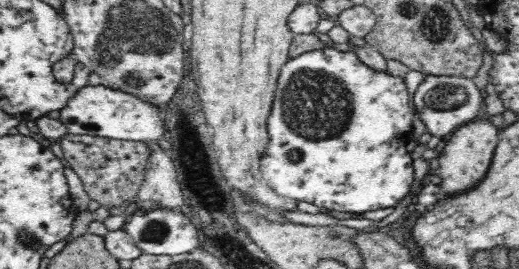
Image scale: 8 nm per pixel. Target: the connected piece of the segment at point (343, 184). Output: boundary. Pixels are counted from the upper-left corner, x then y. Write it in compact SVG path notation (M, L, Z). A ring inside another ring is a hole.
M326 47L287 60L275 88L268 129L272 142L260 167L261 176L275 192L320 208L352 214L396 206L409 193L415 179L414 159L405 146L413 137L415 108L404 78L375 71L354 52ZM291 151L301 151L301 161L291 161Z

